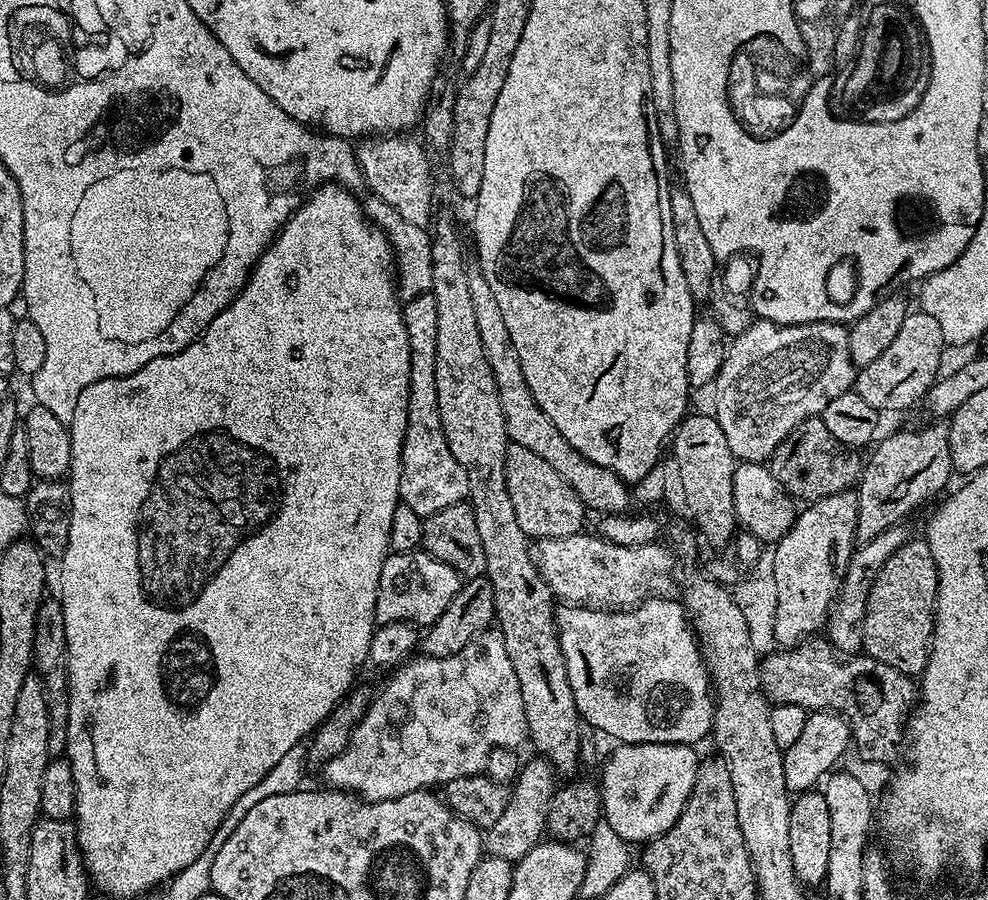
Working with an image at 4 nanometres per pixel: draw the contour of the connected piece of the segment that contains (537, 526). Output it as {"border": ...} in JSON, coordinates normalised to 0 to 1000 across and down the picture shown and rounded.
{"border":[[[515,492],[512,504],[512,544],[516,544],[516,559],[520,562],[520,572],[524,576],[524,584],[536,598],[556,600],[557,598],[573,598],[592,586],[591,559],[585,549],[571,534],[569,527],[545,509],[532,496]]]}

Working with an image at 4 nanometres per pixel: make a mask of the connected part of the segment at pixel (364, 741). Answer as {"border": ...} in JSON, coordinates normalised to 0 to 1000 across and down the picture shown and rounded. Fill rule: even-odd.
{"border":[[[495,700],[486,707],[481,707],[464,727],[452,729],[451,731],[417,731],[408,740],[402,741],[396,748],[393,761],[385,770],[378,772],[372,780],[370,793],[360,803],[360,810],[354,816],[354,824],[346,833],[346,838],[339,840],[327,850],[328,867],[333,877],[346,880],[355,880],[364,886],[365,889],[394,889],[395,887],[407,887],[407,882],[424,880],[426,878],[437,878],[442,873],[454,871],[456,867],[463,867],[469,862],[484,862],[490,858],[490,848],[496,838],[496,833],[501,831],[525,832],[526,826],[534,822],[534,808],[532,807],[532,793],[530,792],[530,781],[528,780],[528,767],[524,767],[524,749],[520,749],[520,740],[516,736],[516,727],[512,727],[510,711],[505,701]]]}

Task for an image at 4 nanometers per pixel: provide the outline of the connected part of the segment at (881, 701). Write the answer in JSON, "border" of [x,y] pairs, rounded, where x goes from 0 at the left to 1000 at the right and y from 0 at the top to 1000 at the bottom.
{"border":[[[819,709],[805,720],[785,723],[789,724],[774,728],[769,736],[769,763],[782,783],[807,782],[854,797],[874,844],[899,844],[910,831],[912,834],[913,814],[929,778],[929,760],[924,752],[878,727],[851,731],[834,709]]]}

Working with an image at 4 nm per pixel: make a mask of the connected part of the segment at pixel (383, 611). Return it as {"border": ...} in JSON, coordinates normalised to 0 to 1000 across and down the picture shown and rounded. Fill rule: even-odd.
{"border":[[[397,613],[389,621],[387,638],[383,642],[381,661],[382,694],[395,691],[411,691],[422,696],[438,693],[455,673],[460,660],[464,660],[467,640],[451,624],[443,624],[432,613]]]}

